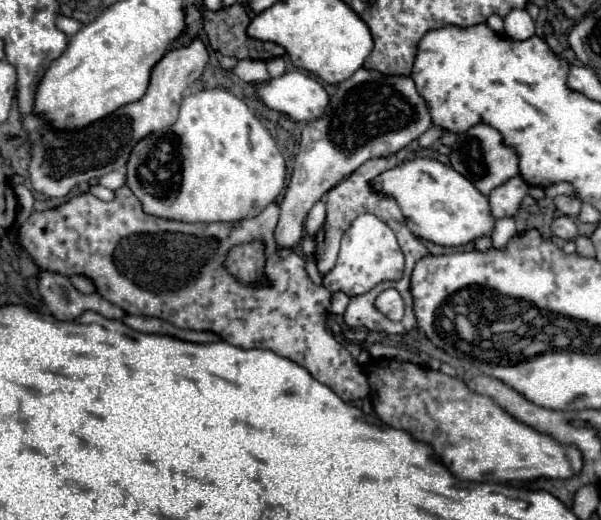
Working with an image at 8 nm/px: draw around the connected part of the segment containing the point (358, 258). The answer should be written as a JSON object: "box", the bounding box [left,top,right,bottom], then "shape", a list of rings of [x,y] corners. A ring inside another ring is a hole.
{"box":[324,214,404,296],"shape":[[[362,214],[346,230],[340,246],[338,264],[334,266],[334,270],[328,272],[328,276],[324,276],[324,286],[330,292],[342,290],[348,296],[358,296],[366,294],[384,280],[400,280],[402,270],[404,270],[404,254],[390,226],[372,214]]]}

